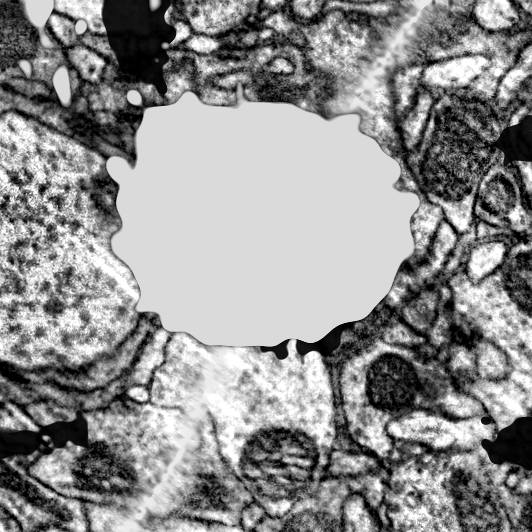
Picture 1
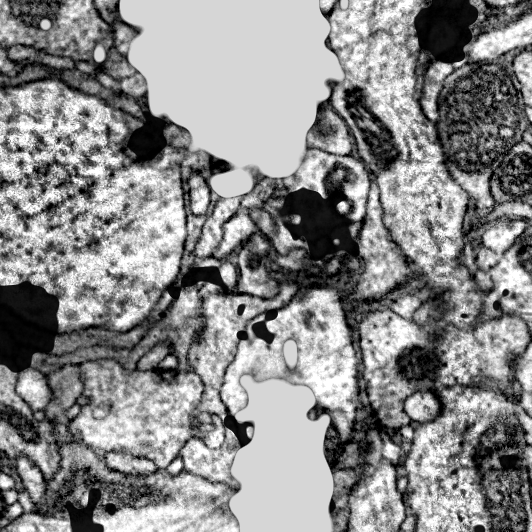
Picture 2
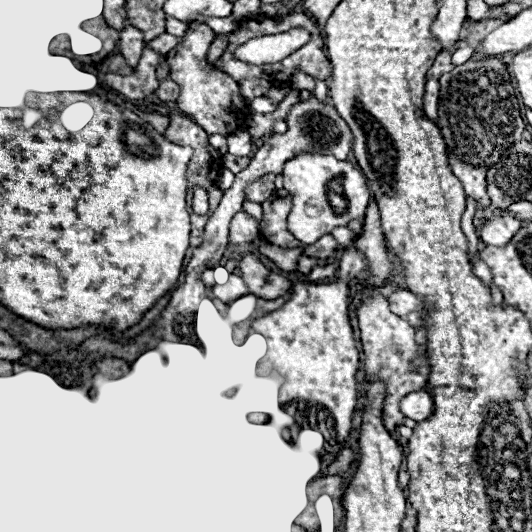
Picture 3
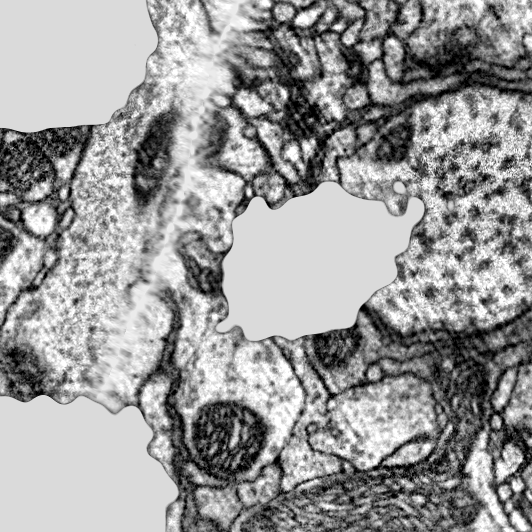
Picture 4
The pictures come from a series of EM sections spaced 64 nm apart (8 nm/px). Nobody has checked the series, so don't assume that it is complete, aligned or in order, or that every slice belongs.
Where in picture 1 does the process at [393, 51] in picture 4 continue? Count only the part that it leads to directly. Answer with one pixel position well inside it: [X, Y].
[90, 66]

